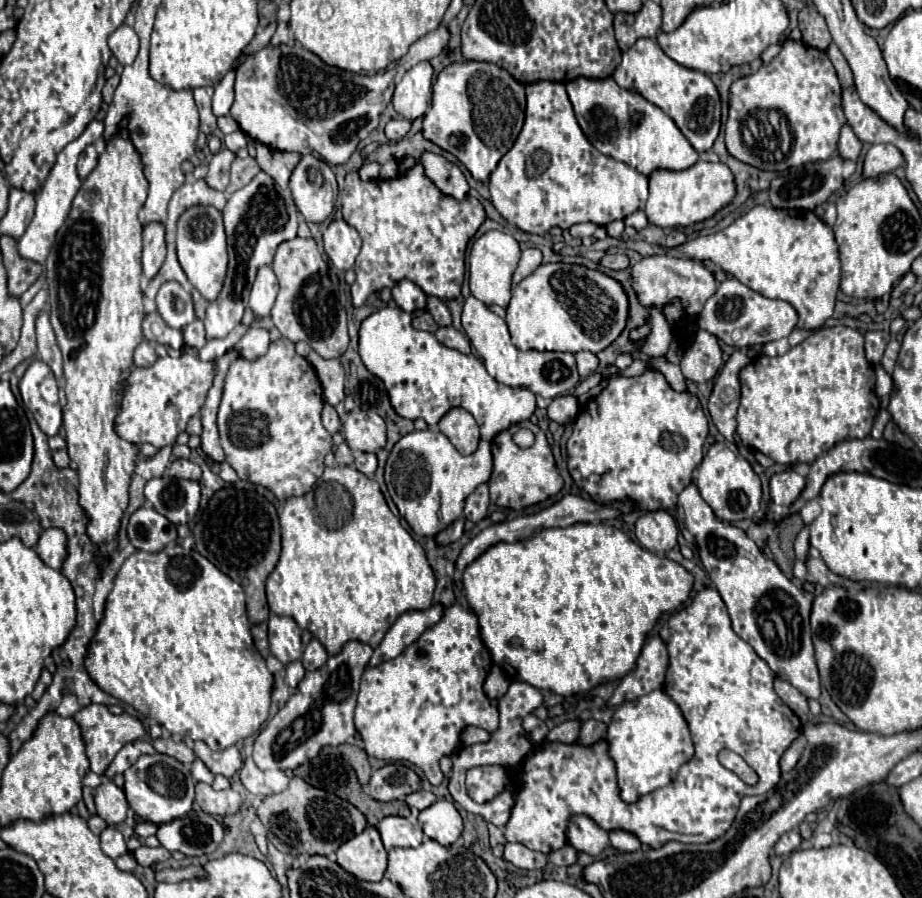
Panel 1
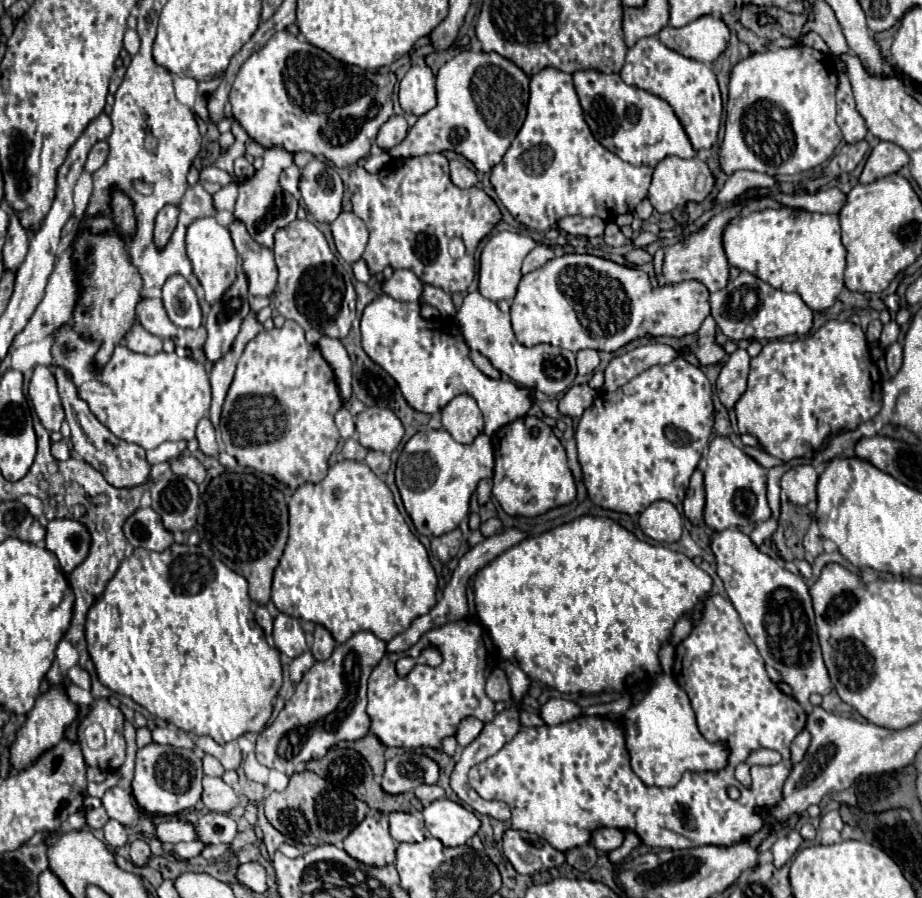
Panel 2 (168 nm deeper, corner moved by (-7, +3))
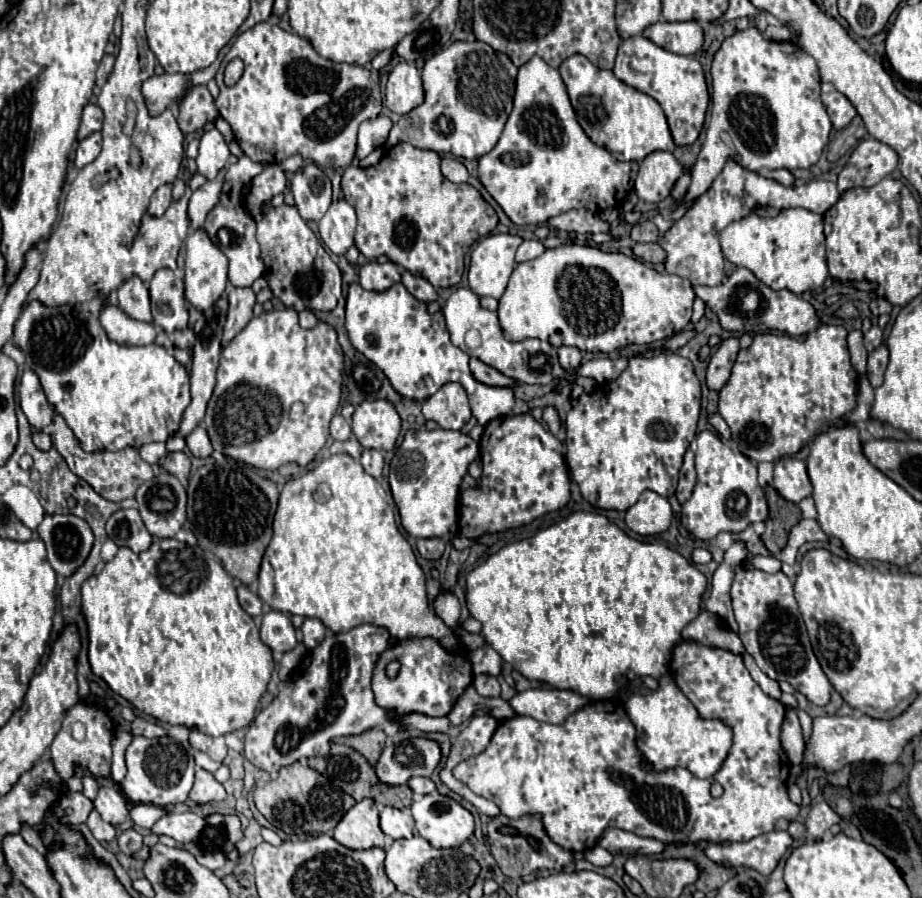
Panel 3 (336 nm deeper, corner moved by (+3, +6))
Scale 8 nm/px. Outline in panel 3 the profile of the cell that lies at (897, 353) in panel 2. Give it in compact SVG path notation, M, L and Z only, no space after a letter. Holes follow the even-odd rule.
M880 345L876 351L872 351L868 355L868 379L870 379L872 387L882 385L886 365L888 365L888 349L886 349L886 345Z

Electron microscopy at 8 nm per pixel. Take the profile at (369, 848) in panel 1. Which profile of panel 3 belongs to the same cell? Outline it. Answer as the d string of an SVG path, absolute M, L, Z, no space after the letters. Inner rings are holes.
M372 799L358 801L336 825L334 839L348 849L372 849L386 845L386 835L378 825L378 809Z

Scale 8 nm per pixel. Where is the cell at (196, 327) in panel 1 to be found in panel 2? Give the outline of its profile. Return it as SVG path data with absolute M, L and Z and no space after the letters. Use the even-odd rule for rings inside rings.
M200 326L196 330L184 330L184 340L186 340L186 346L190 350L202 348L204 342L206 342L206 330L204 330L204 326Z

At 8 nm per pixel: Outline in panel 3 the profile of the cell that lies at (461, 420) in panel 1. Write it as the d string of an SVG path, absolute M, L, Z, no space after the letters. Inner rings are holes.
M460 383L442 385L422 403L422 415L436 421L442 429L460 431L472 417L464 387Z

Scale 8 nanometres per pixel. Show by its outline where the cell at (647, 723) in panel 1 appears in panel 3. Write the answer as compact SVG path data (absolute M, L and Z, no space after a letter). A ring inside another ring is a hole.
M662 675L658 679L658 689L650 691L650 693L634 693L628 701L626 701L626 713L630 717L630 721L636 727L636 747L642 755L642 761L646 763L646 769L650 771L668 771L672 767L684 767L688 771L692 771L696 777L712 777L720 765L724 763L728 749L732 745L732 731L730 727L726 727L720 721L710 721L710 719L700 719L698 711L694 709L694 705L684 697L684 693L676 687L676 683L672 681L670 675Z

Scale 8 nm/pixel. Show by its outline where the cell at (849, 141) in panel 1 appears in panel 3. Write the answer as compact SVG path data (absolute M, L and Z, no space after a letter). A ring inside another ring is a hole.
M822 83L822 103L830 115L834 129L838 131L844 129L856 117L854 105L840 91L836 91L836 87L830 83Z

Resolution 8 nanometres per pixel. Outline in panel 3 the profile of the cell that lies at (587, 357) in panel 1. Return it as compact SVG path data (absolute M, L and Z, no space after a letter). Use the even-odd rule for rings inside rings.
M560 347L558 357L560 357L560 365L564 367L564 371L576 371L582 363L582 355L576 347Z

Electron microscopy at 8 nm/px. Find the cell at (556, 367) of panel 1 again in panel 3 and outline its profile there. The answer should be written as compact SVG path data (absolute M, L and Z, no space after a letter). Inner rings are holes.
M468 287L456 289L450 295L450 299L442 305L442 311L444 311L444 317L446 317L446 325L448 325L452 343L456 347L460 347L462 351L466 351L468 355L474 355L480 361L484 361L486 365L498 369L506 377L516 379L518 383L528 383L528 385L548 385L548 383L564 377L564 369L560 367L560 361L558 361L558 351L550 343L544 343L544 341L538 341L538 339L524 339L522 343L506 341L504 335L502 335L502 327L498 323L496 313L484 309L480 305L478 295L472 293ZM468 329L480 331L482 345L478 349L468 349L464 345L464 333Z

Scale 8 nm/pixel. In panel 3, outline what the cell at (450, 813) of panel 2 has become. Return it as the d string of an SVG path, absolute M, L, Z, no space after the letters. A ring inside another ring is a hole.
M432 791L412 803L418 833L436 849L460 847L474 833L472 813L450 797Z

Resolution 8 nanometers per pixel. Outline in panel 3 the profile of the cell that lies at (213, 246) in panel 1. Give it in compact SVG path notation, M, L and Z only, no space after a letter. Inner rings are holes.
M194 229L186 239L186 299L198 309L204 311L216 303L216 299L224 293L228 283L228 259L226 255L206 237L204 229Z

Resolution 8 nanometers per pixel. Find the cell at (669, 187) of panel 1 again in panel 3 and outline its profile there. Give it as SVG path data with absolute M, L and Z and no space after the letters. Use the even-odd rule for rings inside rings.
M654 151L640 163L634 191L642 201L658 203L668 197L680 175L682 165L670 151Z

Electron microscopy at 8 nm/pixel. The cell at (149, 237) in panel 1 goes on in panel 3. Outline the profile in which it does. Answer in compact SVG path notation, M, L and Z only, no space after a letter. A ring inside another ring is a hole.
M162 185L156 189L156 193L150 199L150 207L148 213L154 217L160 217L162 213L166 213L166 209L172 203L172 185Z

